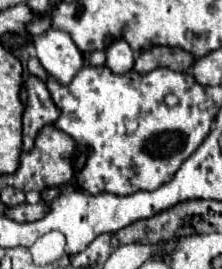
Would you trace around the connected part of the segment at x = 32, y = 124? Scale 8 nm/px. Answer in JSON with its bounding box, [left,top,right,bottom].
[23,76,59,152]

